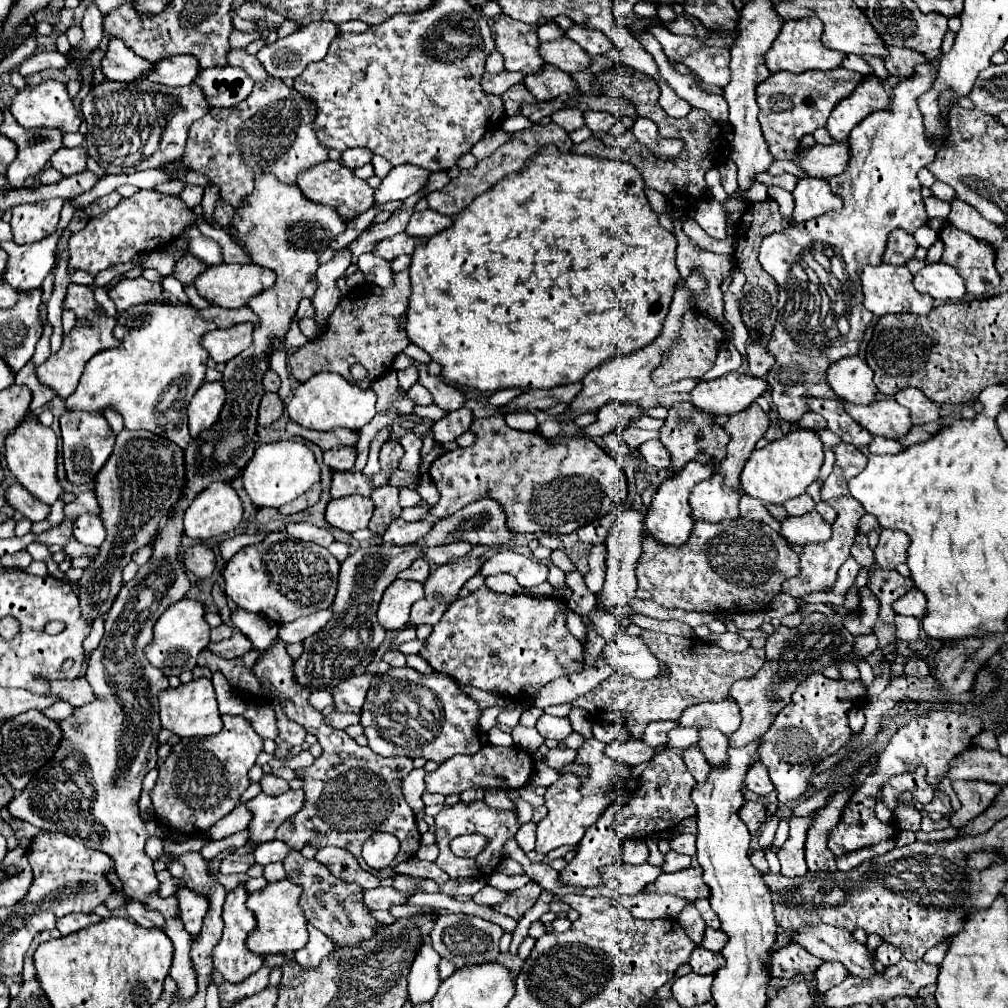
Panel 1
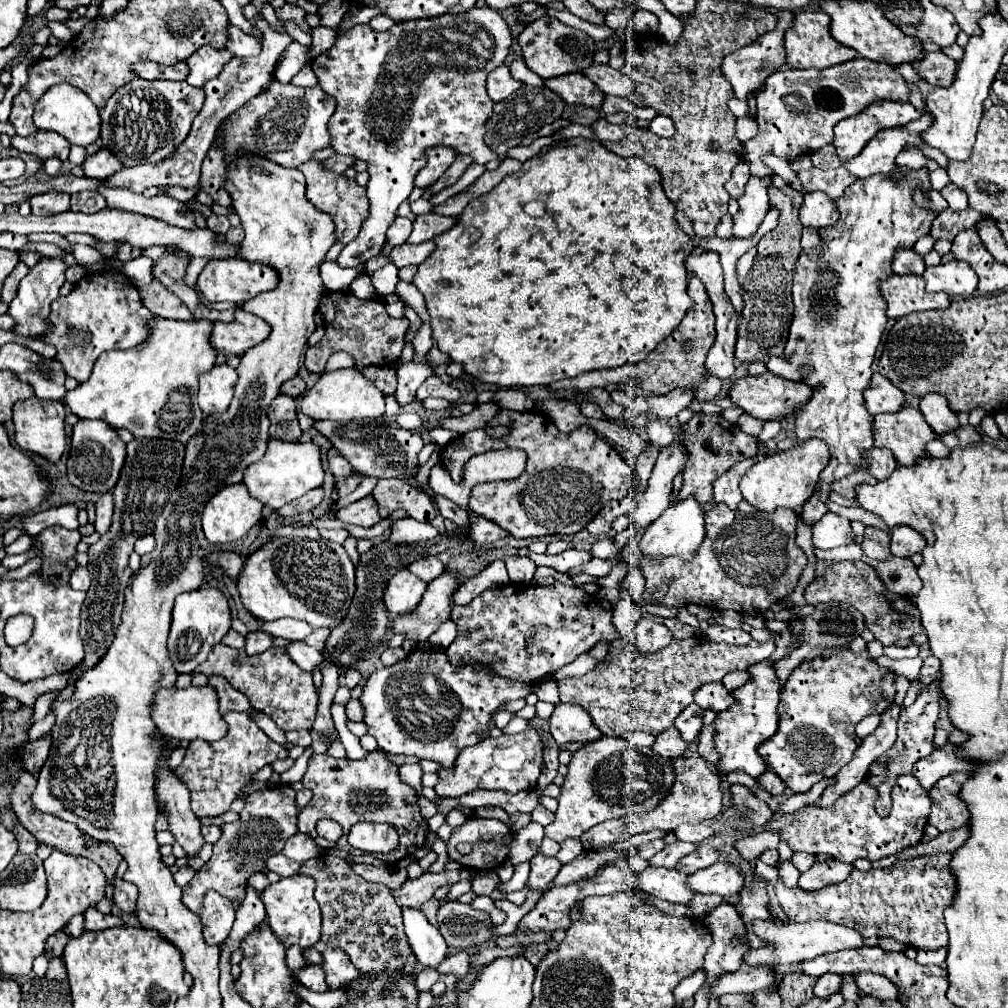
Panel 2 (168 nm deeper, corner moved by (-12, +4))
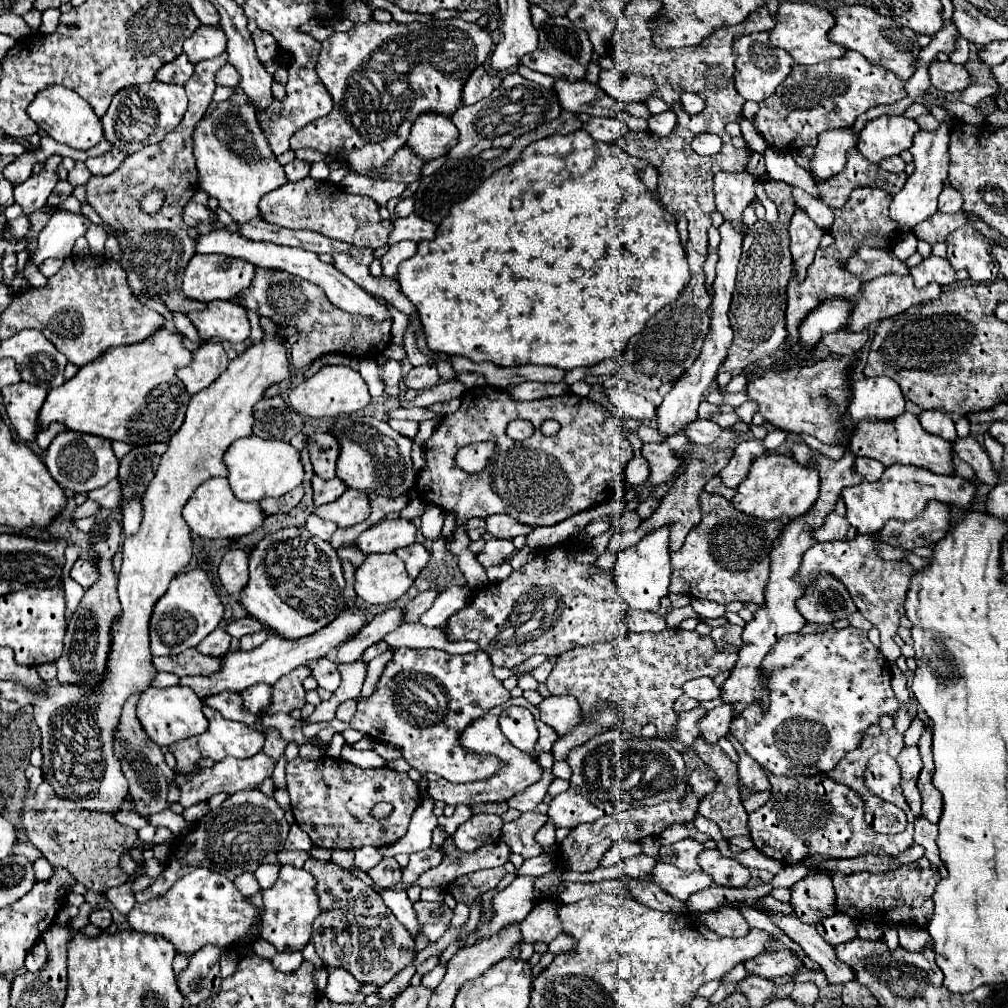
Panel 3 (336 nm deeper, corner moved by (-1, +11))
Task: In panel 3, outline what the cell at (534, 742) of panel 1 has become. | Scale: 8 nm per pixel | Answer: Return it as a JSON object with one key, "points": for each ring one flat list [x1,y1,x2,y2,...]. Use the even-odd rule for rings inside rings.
{"points":[[526,811,516,821,504,823,501,839,510,846,513,853,525,859,538,857,542,853,542,847,536,843,534,833,546,821,548,821,546,815,540,815,536,811]]}

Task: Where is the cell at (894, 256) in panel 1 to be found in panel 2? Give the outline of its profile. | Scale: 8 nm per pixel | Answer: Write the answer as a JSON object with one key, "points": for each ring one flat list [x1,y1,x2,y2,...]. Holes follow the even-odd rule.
{"points":[[903,248,897,252,897,256,893,258,893,272,903,276,903,274,915,274,921,276,925,272,925,264,923,264,923,256,919,256,913,248]]}

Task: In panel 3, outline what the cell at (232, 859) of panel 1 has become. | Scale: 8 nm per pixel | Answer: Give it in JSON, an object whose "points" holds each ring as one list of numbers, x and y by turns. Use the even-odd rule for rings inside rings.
{"points":[[280,851,278,853,278,865,302,867,306,859,308,859,308,853,306,851]]}

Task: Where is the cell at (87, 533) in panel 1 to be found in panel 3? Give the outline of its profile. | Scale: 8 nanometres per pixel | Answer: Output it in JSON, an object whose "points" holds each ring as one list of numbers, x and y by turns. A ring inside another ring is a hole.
{"points":[[112,479,108,485,90,491,88,499,92,499,94,503,98,503,104,509,114,509,114,507,118,507,118,495,120,495,118,479]]}

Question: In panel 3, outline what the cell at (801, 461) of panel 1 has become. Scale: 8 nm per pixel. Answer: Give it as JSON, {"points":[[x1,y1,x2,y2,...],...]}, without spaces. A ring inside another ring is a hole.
{"points":[[764,453,752,461,746,479,736,489,732,505,738,511,746,515,754,515,758,519,766,519,766,521,778,519,788,523,796,517,802,517,814,505,818,497,818,483,820,477,818,477,818,467,814,463,810,467,810,465,800,465,794,457]]}

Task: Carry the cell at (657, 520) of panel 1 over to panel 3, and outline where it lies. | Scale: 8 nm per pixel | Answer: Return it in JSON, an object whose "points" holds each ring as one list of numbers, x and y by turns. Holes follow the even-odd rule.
{"points":[[670,525,658,527,650,533,646,533,636,545,624,549,618,557,616,563,616,583,618,583,618,593,626,601,630,609,642,609,642,611,658,611,660,609,660,599,668,595,668,585,670,585,670,575,672,575,672,565,668,557,668,533]]}

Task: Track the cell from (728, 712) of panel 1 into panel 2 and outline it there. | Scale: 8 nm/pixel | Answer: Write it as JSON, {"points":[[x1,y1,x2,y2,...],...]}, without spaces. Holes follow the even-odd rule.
{"points":[[711,682,711,684,701,686,701,690,697,690,695,702,703,710,713,708,715,712,721,712,721,710,727,710,735,700,733,700,733,696,729,694,729,690,721,682]]}

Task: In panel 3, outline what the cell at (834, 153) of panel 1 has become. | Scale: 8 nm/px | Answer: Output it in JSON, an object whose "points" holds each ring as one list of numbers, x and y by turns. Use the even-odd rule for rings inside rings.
{"points":[[882,115,864,125,856,149,870,163,878,165,882,159,910,149,916,131,920,131,920,127,914,119,906,119,902,115]]}

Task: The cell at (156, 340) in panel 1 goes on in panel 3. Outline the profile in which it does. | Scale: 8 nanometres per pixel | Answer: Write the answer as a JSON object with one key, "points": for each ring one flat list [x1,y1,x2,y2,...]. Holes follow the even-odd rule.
{"points":[[160,327,154,335,150,335,140,343,110,347,106,349,106,353,102,353,102,357,80,367,78,373,62,387,56,387,48,393,46,403,42,407,40,429,48,427,52,421,60,421,70,431,92,433,106,439,120,439,130,445,146,445,154,441,168,443,170,437,180,429,190,401,188,391,176,377,176,369,186,367,190,363,192,363,192,351,184,347,184,335,178,331,172,333,166,327]]}

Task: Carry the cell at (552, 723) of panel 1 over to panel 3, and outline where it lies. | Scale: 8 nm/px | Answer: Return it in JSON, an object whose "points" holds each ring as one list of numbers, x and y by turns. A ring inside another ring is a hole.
{"points":[[548,697,540,703,540,721,550,725,560,737,582,723,582,713,574,697]]}

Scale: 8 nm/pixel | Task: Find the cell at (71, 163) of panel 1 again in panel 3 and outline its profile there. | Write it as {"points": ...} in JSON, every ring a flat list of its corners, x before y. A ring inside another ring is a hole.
{"points":[[112,149,112,151,108,151,100,157,90,157,84,163,86,163,86,167,90,169,92,175,110,175,120,167,124,157,126,157,126,153,122,153,118,149]]}

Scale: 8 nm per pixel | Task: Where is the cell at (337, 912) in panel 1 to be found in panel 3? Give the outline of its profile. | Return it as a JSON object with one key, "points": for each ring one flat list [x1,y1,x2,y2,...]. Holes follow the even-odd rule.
{"points":[[308,859,304,869,316,879,316,895,320,903,320,915,312,925,312,945,316,953,330,967,342,967,354,975,360,983,374,981,384,985,398,971,402,971,414,959,412,935,390,915,390,909,382,903,380,893,354,877,334,861]]}

